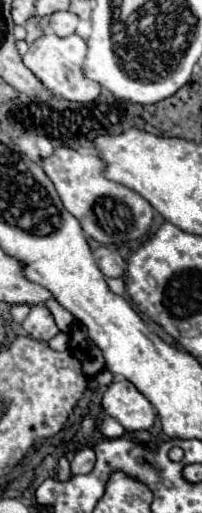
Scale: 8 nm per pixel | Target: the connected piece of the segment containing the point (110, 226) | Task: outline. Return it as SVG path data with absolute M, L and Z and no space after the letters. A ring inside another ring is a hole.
M57 148L51 156L41 158L41 168L55 184L63 206L79 220L81 228L101 244L119 244L141 240L151 228L151 204L123 184L111 182L103 176L101 158L95 154L79 154L73 148Z

